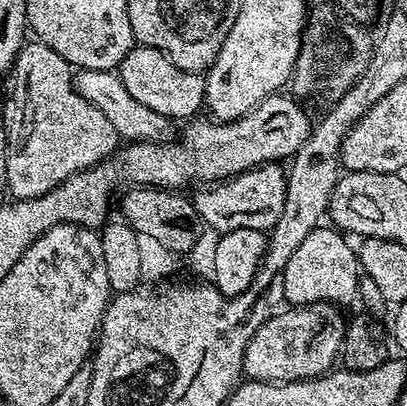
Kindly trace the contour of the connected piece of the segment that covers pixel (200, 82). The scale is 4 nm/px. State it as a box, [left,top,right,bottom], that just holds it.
[117,48,207,122]

